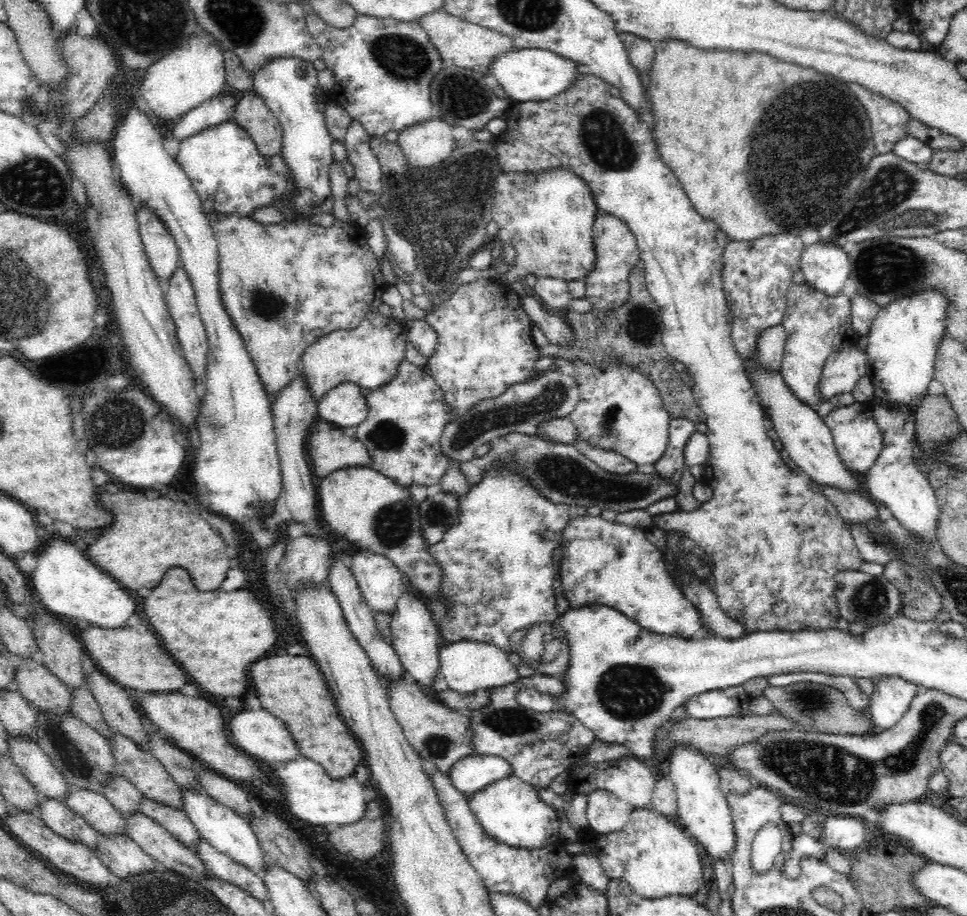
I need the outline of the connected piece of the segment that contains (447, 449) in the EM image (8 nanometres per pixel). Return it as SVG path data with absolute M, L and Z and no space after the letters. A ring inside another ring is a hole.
M557 369L547 370L534 374L529 380L513 384L506 392L496 398L484 399L477 402L477 405L469 408L465 415L457 416L450 424L444 427L440 437L442 454L451 461L468 462L476 458L476 448L482 444L490 443L500 436L510 434L510 432L521 432L522 434L541 436L539 424L550 419L566 417L574 410L576 403L580 400L580 387L572 373Z

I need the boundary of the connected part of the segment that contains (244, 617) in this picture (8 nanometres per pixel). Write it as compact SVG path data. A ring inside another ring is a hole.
M170 568L162 578L160 586L156 586L146 598L142 612L148 616L154 632L164 644L166 652L190 674L190 678L212 696L242 696L250 682L250 664L260 660L276 642L276 630L272 614L264 608L264 604L254 598L248 590L234 592L200 592L194 588L190 574L184 568Z

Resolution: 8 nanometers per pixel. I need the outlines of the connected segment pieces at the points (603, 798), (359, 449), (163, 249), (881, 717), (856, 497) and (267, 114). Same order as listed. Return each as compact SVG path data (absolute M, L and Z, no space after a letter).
M593 790L587 798L587 817L596 834L625 829L634 808L607 790Z
M318 420L312 424L306 448L308 449L308 454L310 454L310 460L312 460L314 474L320 476L320 478L326 478L330 472L334 472L338 468L370 466L370 453L362 441L355 436L347 436L344 433L344 429L323 420Z
M148 205L138 207L137 216L140 239L150 267L158 281L168 284L174 272L177 272L180 262L177 243Z
M882 676L873 680L875 689L870 696L870 721L872 734L894 728L910 708L920 687L899 676Z
M812 481L816 491L820 491L830 503L838 509L838 513L847 524L862 524L878 518L878 503L862 496L859 492L840 491L834 487L818 485Z
M242 96L236 103L231 120L248 132L262 156L279 154L283 137L282 126L261 96Z

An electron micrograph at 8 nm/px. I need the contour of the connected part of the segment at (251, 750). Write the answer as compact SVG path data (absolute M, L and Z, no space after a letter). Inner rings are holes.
M244 710L238 712L232 720L230 720L229 738L242 751L242 753L250 756L256 756L260 760L272 760L272 762L284 762L284 764L294 761L302 756L298 744L293 739L293 736L288 734L286 724L282 724L278 718L274 718L270 712L266 710Z

